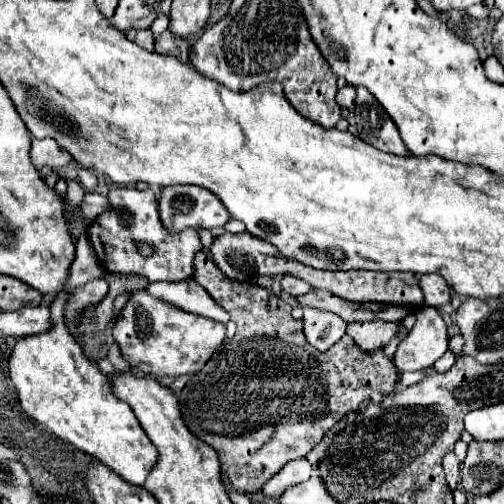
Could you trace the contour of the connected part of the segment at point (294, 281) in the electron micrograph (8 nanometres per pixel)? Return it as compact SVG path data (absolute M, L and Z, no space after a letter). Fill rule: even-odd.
M289 274L283 276L281 286L283 286L283 290L285 290L287 294L291 294L291 296L303 296L303 294L307 294L307 292L313 290L313 286L311 286L309 282L303 282L301 278L295 278L295 276L289 276Z

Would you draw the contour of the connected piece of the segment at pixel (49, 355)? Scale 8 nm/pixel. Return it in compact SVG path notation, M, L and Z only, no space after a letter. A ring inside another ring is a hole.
M80 235L76 243L76 257L67 281L69 288L61 292L50 306L49 332L31 338L19 338L15 342L9 356L9 376L17 390L21 408L33 420L45 424L57 438L97 458L129 484L143 486L147 474L157 460L157 450L143 432L133 410L123 400L115 398L109 378L99 370L95 360L83 354L83 348L71 336L64 322L65 302L69 298L69 290L103 276L104 269L98 262L88 236Z

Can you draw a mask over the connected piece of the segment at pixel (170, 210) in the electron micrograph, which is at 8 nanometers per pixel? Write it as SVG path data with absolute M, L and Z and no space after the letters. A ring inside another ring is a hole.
M165 186L161 190L159 214L163 224L179 232L183 228L221 228L229 222L227 208L199 186Z

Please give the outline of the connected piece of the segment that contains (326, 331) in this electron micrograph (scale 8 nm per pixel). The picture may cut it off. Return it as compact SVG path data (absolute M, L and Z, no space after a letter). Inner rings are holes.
M305 308L303 310L303 330L307 342L319 352L329 350L339 338L345 334L347 322L335 314L327 314L325 310Z

